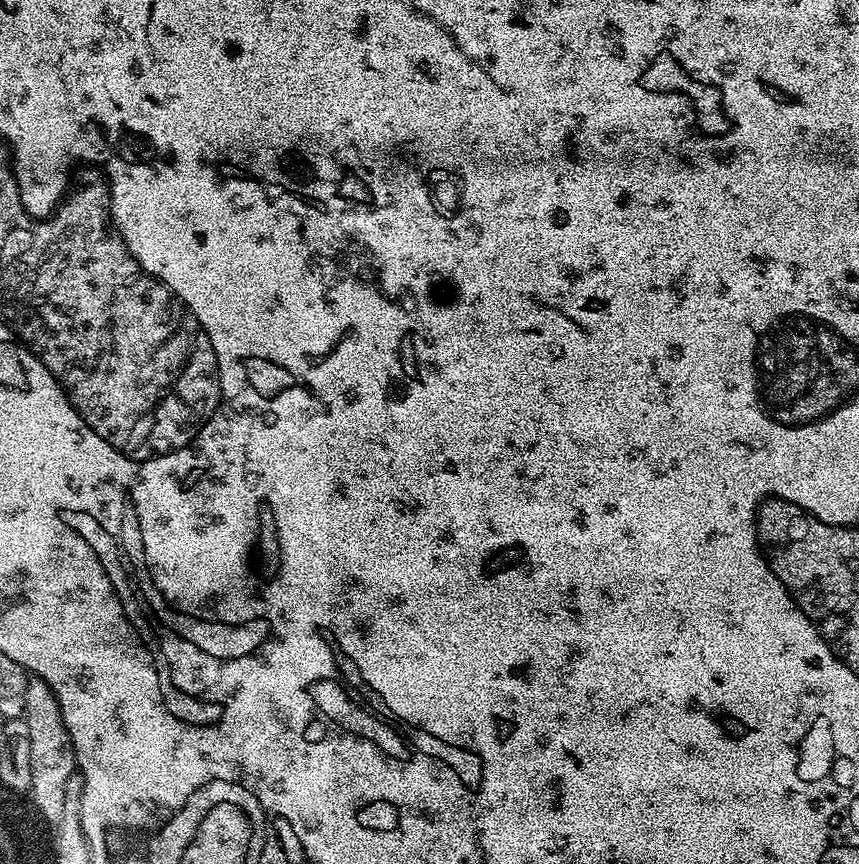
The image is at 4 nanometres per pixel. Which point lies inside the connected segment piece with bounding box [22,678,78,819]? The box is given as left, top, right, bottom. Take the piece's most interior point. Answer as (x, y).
(53, 760)

